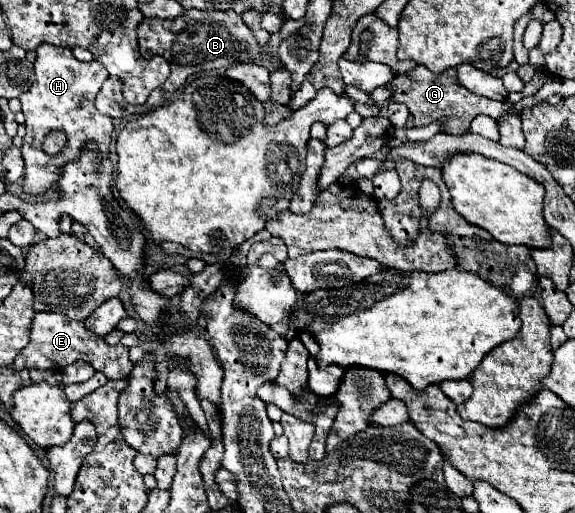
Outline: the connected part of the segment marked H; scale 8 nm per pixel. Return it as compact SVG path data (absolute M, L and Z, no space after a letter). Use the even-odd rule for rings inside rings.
M43 43L37 47L37 59L35 59L35 81L27 93L19 97L23 105L25 115L25 127L27 135L23 139L23 159L25 159L25 179L23 187L27 193L45 193L47 189L57 189L59 169L75 161L85 145L85 141L95 141L99 151L107 155L111 151L111 133L113 133L113 121L107 115L101 115L95 109L95 97L101 91L103 83L107 81L105 67L93 59L89 63L83 63L73 57L71 49ZM49 131L65 131L69 143L65 145L65 151L61 151L57 157L45 155L41 151L41 143Z

